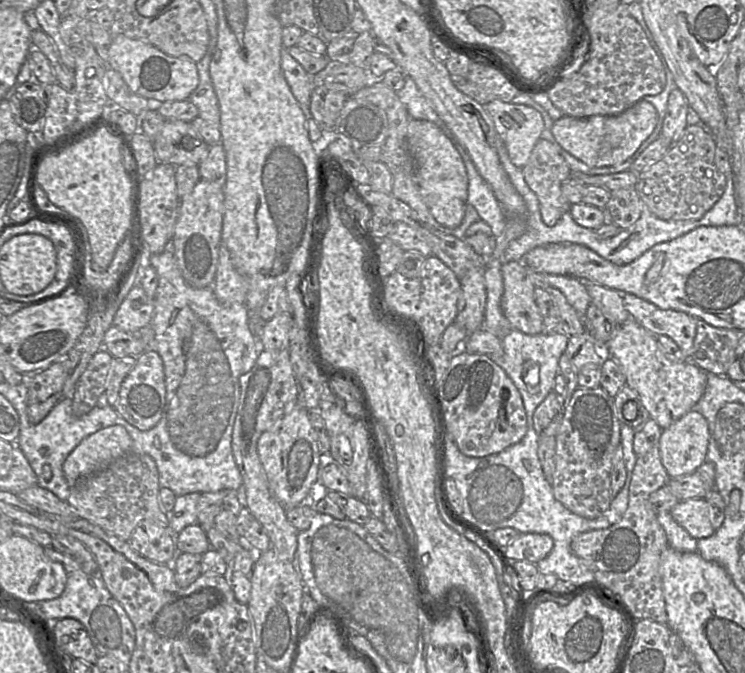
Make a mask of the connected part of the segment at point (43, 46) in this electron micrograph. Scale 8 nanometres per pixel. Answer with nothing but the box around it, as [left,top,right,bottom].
[17,29,75,90]

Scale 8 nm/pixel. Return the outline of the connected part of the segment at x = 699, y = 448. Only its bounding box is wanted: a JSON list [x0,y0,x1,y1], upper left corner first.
[658,409,710,478]

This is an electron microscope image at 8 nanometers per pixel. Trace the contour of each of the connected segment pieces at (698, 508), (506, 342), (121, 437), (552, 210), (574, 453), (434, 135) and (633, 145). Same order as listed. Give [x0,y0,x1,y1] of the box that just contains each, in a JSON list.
[[669,498,715,540],[489,330,568,394],[62,425,133,488],[522,139,571,225],[550,387,622,518],[407,119,468,227],[552,101,658,167]]

